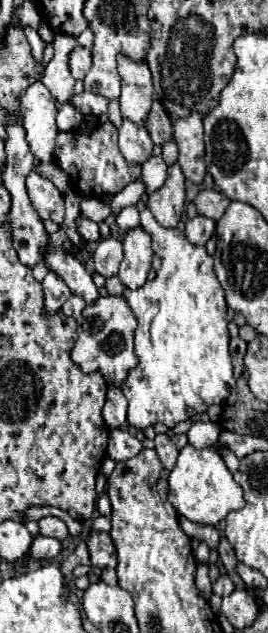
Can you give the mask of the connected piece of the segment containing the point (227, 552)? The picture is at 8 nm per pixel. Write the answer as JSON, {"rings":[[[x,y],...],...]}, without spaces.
{"rings":[[[222,536],[220,538],[220,544],[218,544],[218,556],[220,556],[220,560],[224,562],[224,566],[226,566],[226,570],[228,570],[228,576],[232,578],[232,582],[236,584],[236,588],[246,588],[244,586],[244,582],[238,578],[238,574],[234,572],[234,568],[236,568],[236,554],[234,554],[234,548],[232,548],[232,544]]]}

